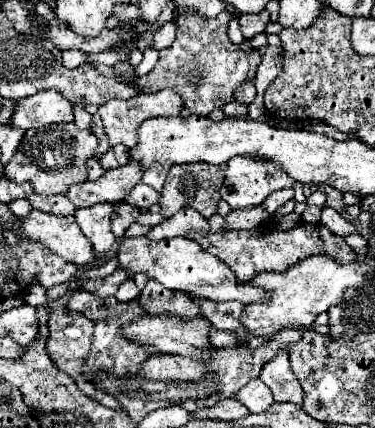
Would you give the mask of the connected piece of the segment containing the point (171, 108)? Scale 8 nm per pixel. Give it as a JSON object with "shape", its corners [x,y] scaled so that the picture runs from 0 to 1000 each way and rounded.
{"shape":[[[435,208],[435,213],[419,213],[419,217],[403,217],[403,222],[360,222],[355,231],[344,236],[323,236],[323,231],[296,231],[291,241],[269,245],[264,250],[264,269],[275,278],[275,292],[280,292],[280,311],[291,320],[291,334],[296,339],[339,339],[344,348],[355,348],[365,339],[365,297],[387,283],[387,278],[403,278],[403,273],[477,273],[488,259],[488,231],[467,217],[467,213],[451,213],[451,208]]]}

